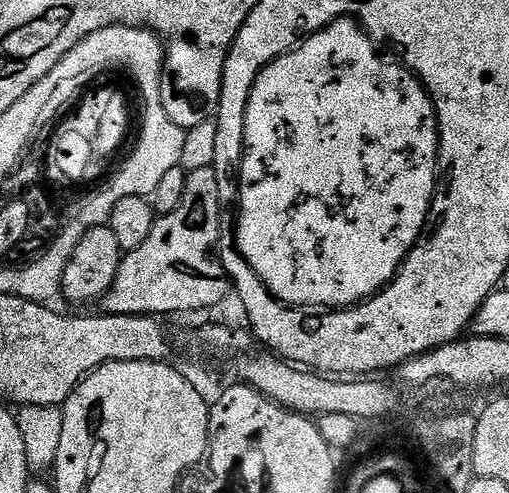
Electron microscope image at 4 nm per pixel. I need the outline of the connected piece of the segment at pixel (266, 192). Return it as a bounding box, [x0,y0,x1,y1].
[233,17,439,309]

